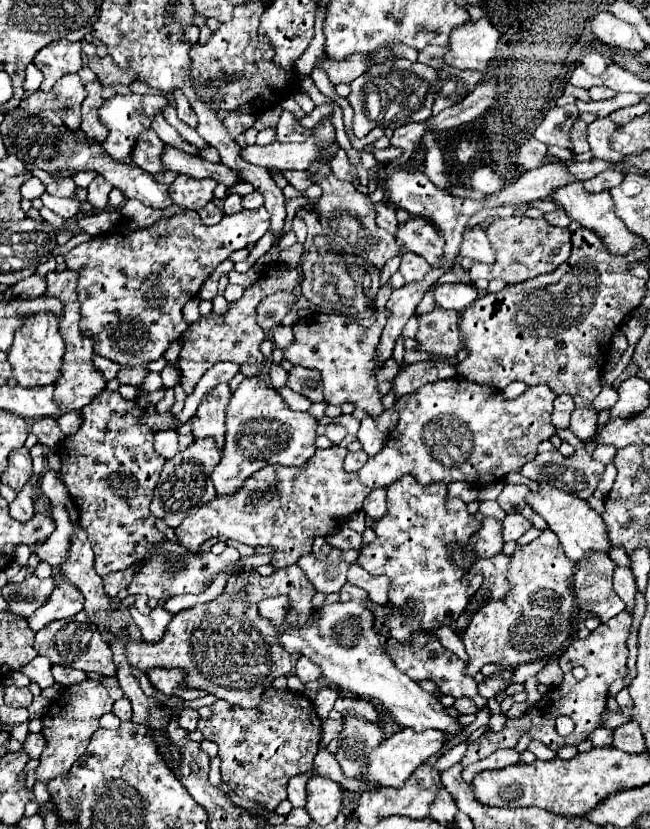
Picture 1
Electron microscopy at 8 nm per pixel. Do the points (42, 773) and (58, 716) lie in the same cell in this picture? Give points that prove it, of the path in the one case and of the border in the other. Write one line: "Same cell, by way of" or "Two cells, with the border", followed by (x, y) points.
Same cell, by way of (54, 758)

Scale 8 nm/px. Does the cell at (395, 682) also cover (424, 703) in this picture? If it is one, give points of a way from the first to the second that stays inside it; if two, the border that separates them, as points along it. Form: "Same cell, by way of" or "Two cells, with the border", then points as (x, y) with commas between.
Same cell, by way of (413, 697)

